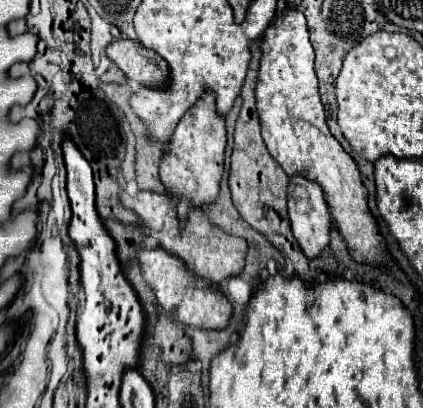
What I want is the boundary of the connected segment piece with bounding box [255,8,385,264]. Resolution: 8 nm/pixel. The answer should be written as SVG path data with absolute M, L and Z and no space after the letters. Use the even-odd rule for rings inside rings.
M287 8L283 18L275 16L271 26L265 30L263 58L255 88L261 134L269 154L273 154L281 168L285 168L287 176L299 172L321 184L331 216L341 236L347 240L351 256L357 262L379 264L385 256L385 244L377 232L377 222L367 208L367 190L361 182L357 164L329 132L313 62L315 52L309 42L305 16Z

